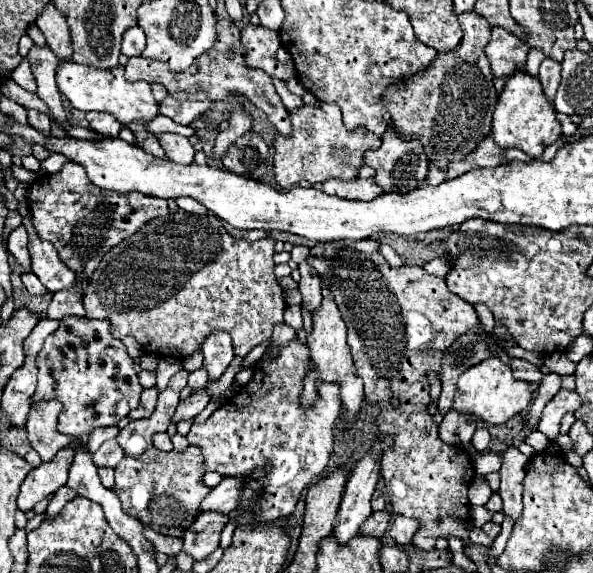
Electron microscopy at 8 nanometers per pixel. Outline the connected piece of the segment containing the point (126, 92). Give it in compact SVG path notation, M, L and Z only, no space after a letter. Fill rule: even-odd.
M62 61L56 71L56 85L60 93L70 101L70 105L78 111L110 111L122 125L128 125L134 119L154 119L158 115L158 103L154 101L152 89L146 81L130 83L124 79L124 67L116 69L92 69L84 65L76 65L74 61Z

